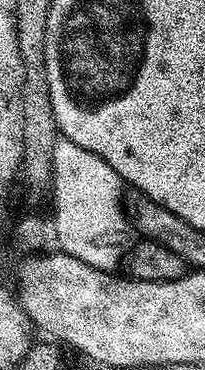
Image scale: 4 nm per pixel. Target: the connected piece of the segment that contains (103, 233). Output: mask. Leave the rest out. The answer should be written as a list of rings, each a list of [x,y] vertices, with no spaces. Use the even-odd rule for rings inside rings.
[[[61,138],[57,141],[53,155],[51,192],[57,195],[55,232],[59,237],[60,251],[96,268],[116,269],[116,264],[120,260],[122,263],[131,244],[131,225],[122,208],[121,176],[115,174],[115,170],[111,170],[103,158],[91,154],[91,150]]]

